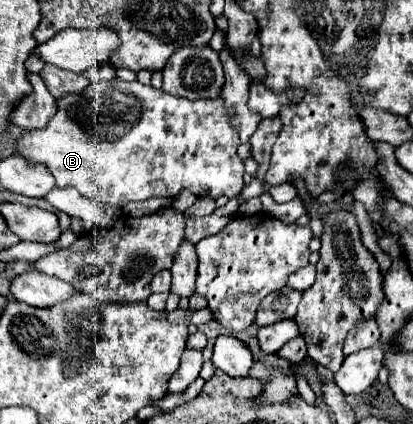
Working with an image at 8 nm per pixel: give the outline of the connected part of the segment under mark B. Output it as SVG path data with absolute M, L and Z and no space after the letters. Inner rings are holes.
M119 78L103 84L89 84L83 94L67 94L57 100L57 114L41 130L23 134L17 142L17 154L31 162L49 166L55 186L71 186L87 198L95 198L109 206L125 206L127 202L147 200L153 196L175 198L179 192L189 190L195 196L209 198L235 198L243 190L243 160L237 154L239 134L229 124L231 116L223 108L221 96L215 100L189 102L145 86L141 82L123 82Z

